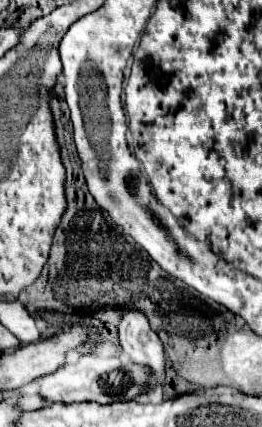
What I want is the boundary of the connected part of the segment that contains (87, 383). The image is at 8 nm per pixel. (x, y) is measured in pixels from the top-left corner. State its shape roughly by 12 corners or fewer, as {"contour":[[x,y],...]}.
{"contour":[[84,354],[38,378],[52,402],[134,400],[146,370]]}

